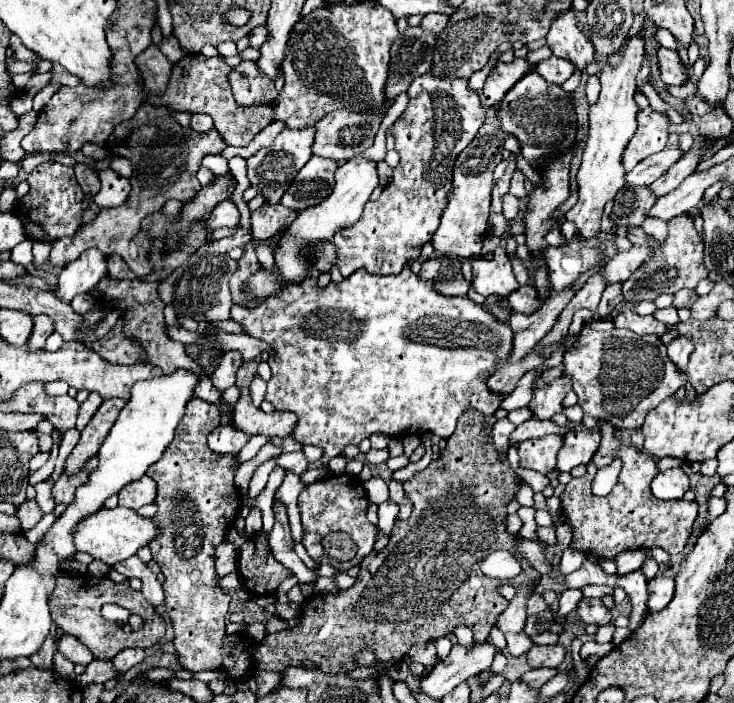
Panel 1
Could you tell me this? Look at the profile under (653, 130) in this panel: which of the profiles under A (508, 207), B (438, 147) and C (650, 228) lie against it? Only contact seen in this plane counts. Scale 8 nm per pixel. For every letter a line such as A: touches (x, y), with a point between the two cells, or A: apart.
A: apart
B: apart
C: apart

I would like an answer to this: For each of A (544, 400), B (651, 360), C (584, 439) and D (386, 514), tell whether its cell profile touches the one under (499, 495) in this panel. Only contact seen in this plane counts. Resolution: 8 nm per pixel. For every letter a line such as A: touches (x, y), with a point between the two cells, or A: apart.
A: apart
B: apart
C: apart
D: touches (392, 529)

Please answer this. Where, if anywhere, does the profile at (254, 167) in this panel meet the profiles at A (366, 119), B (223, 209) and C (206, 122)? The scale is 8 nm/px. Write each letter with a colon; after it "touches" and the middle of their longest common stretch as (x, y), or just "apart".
A: touches (314, 140)
B: apart
C: apart

